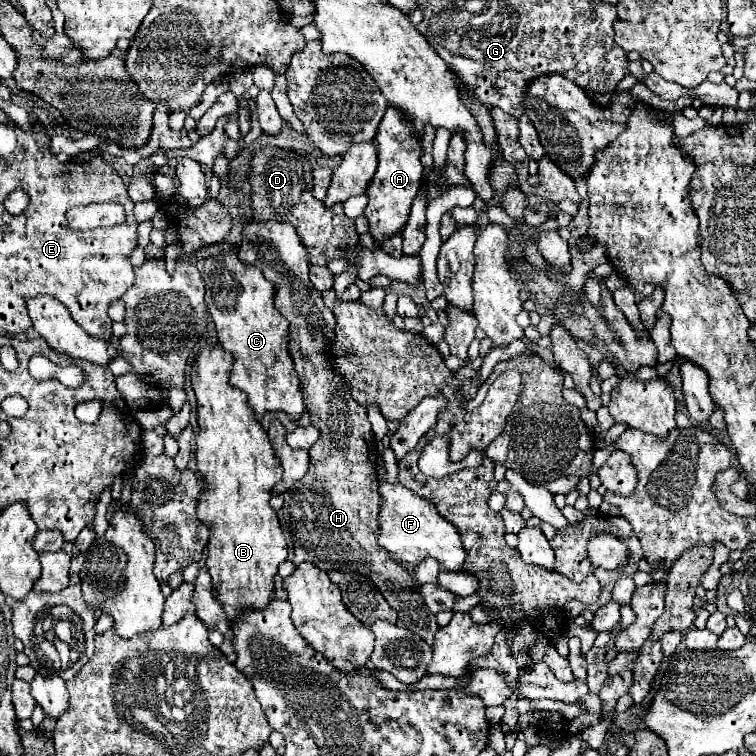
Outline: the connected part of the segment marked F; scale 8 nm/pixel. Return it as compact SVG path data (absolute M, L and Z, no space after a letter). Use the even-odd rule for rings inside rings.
M380 483L380 515L378 515L378 543L394 559L416 565L426 557L434 557L442 569L458 571L466 559L460 533L452 523L442 519L430 499L416 495L400 483Z

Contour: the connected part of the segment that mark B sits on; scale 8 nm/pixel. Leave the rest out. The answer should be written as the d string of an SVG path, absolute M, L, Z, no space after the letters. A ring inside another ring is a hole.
M204 347L194 365L192 365L192 387L198 399L198 435L196 435L196 461L202 475L204 489L198 499L198 519L210 529L208 539L208 573L218 589L218 597L224 603L226 615L232 621L240 611L254 607L262 609L274 597L274 577L278 565L286 559L286 539L276 517L276 511L270 507L270 497L274 485L282 479L280 459L268 443L268 433L256 421L254 411L248 405L244 391L228 383L232 369L232 355L218 347Z

